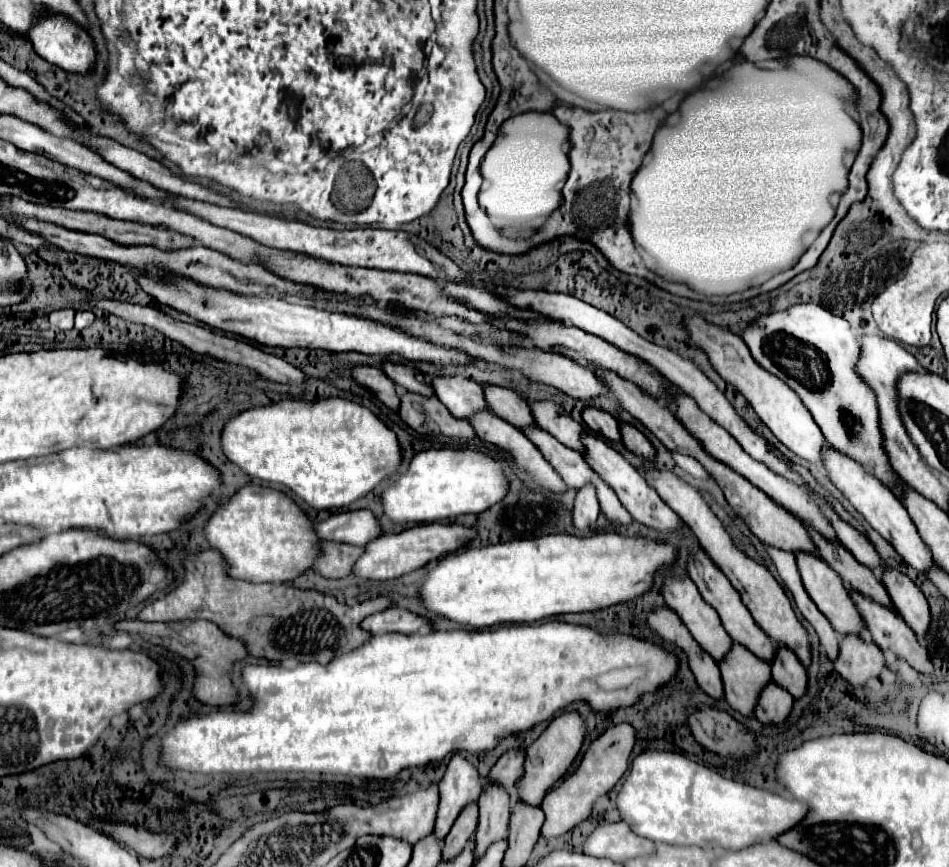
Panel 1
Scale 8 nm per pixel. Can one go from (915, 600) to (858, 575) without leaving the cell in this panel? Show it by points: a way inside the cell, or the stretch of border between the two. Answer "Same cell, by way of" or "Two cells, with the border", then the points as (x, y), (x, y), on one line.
Two cells, with the border (878, 574), (879, 579), (886, 585), (887, 591), (889, 592), (889, 595), (891, 596), (891, 599), (893, 600), (894, 606), (897, 608), (898, 613)

